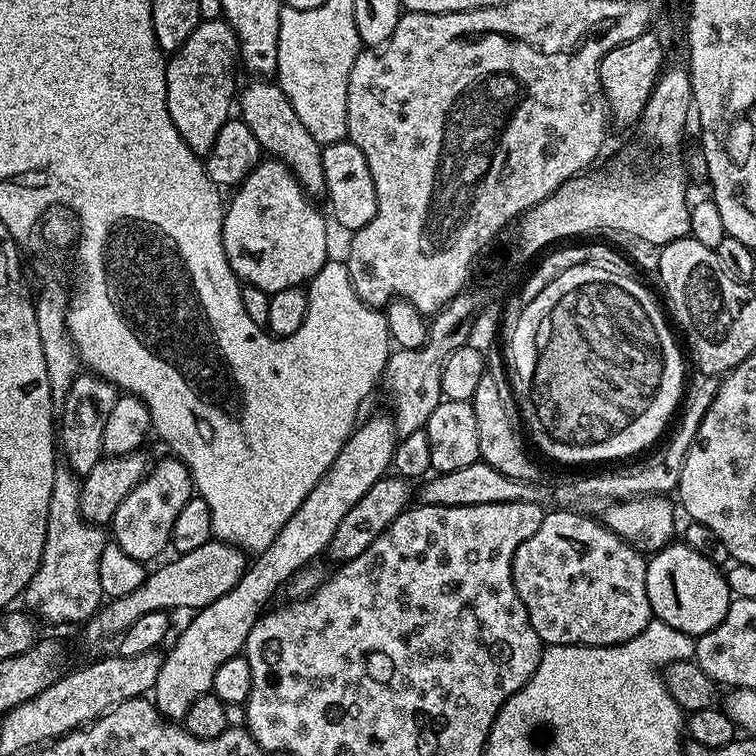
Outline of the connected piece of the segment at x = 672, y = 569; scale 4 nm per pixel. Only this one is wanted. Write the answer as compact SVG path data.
M673 542L651 553L646 568L646 594L649 595L652 615L657 620L666 622L666 626L674 626L674 630L682 630L682 634L693 638L705 636L714 626L726 618L726 610L732 605L734 599L732 591L728 588L727 575L710 558L706 558L689 544Z

